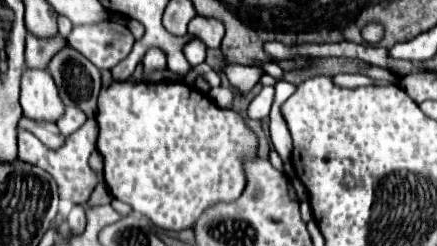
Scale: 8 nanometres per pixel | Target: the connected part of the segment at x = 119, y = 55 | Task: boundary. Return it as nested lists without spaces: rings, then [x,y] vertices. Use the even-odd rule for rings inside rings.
[[[107,19],[97,25],[73,27],[67,43],[83,53],[97,69],[113,69],[131,53],[135,39],[125,25]]]

